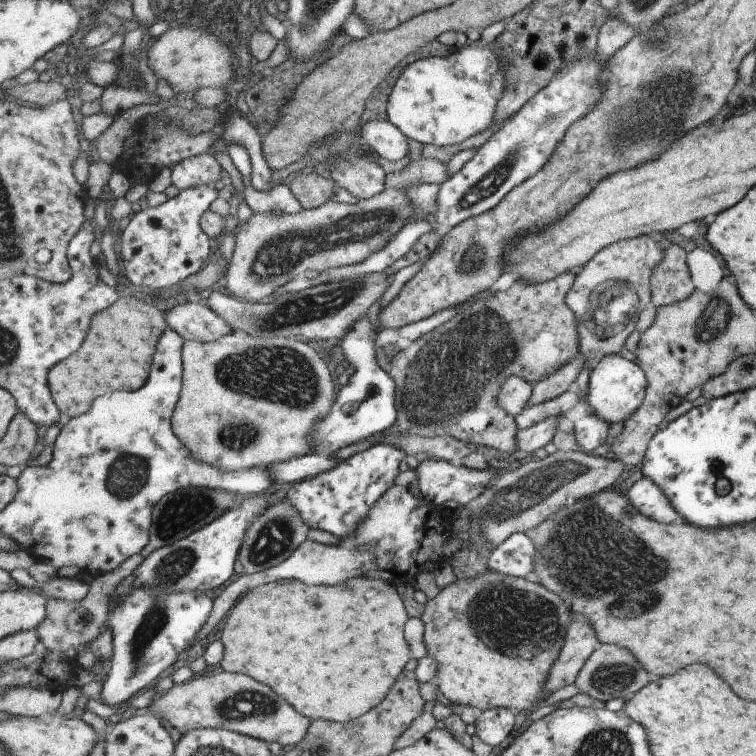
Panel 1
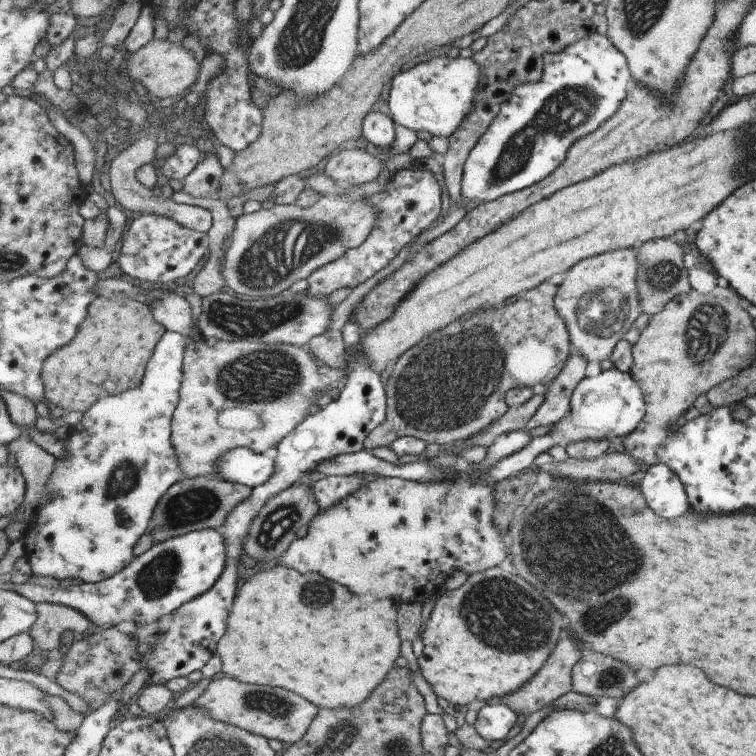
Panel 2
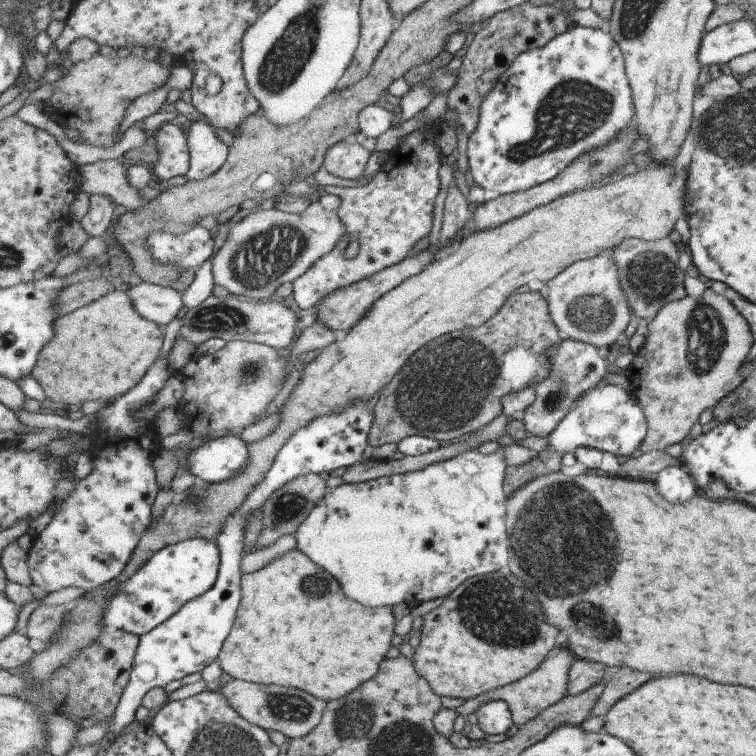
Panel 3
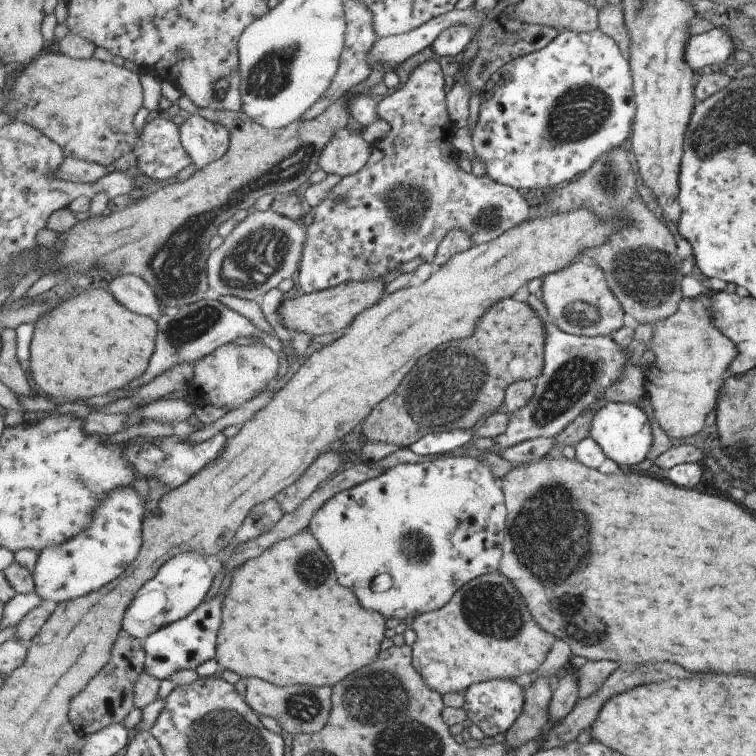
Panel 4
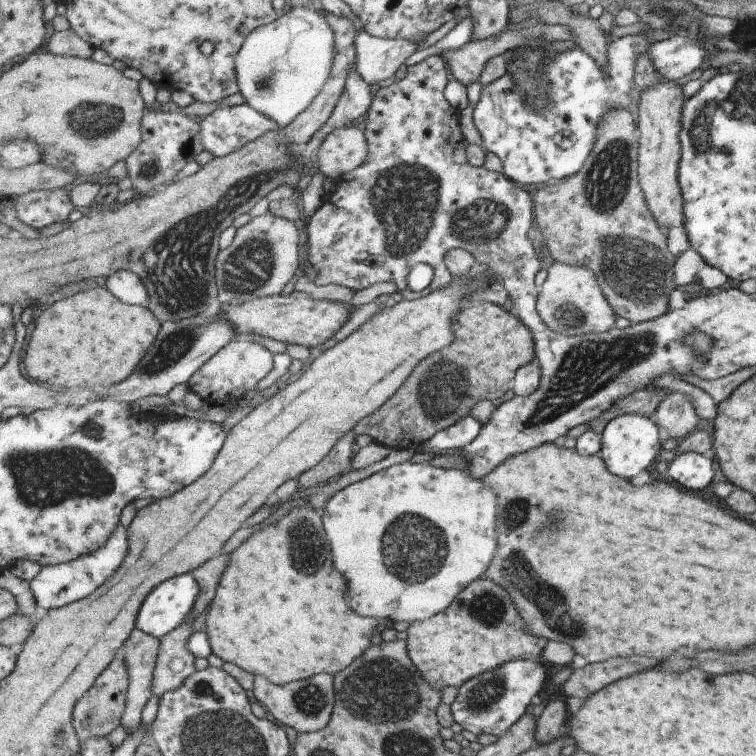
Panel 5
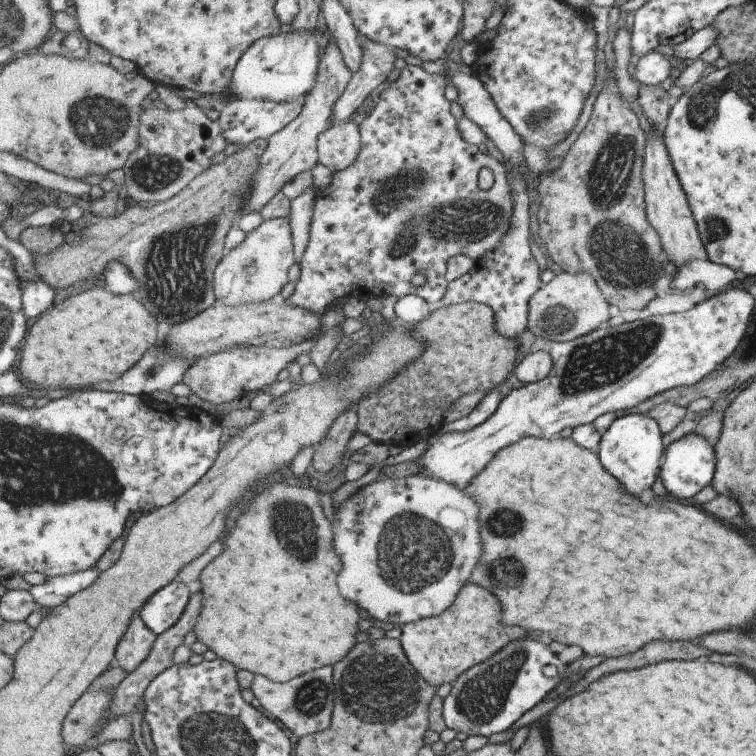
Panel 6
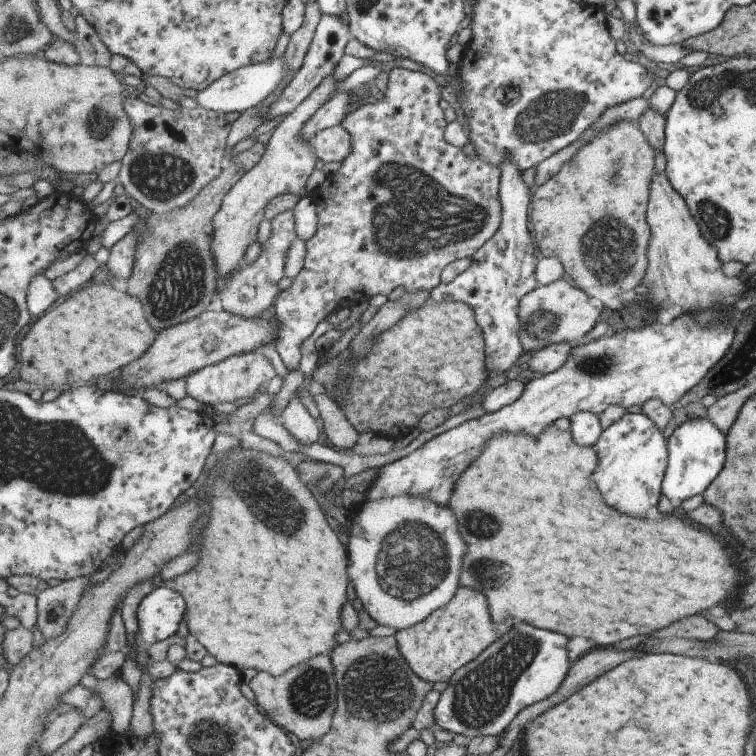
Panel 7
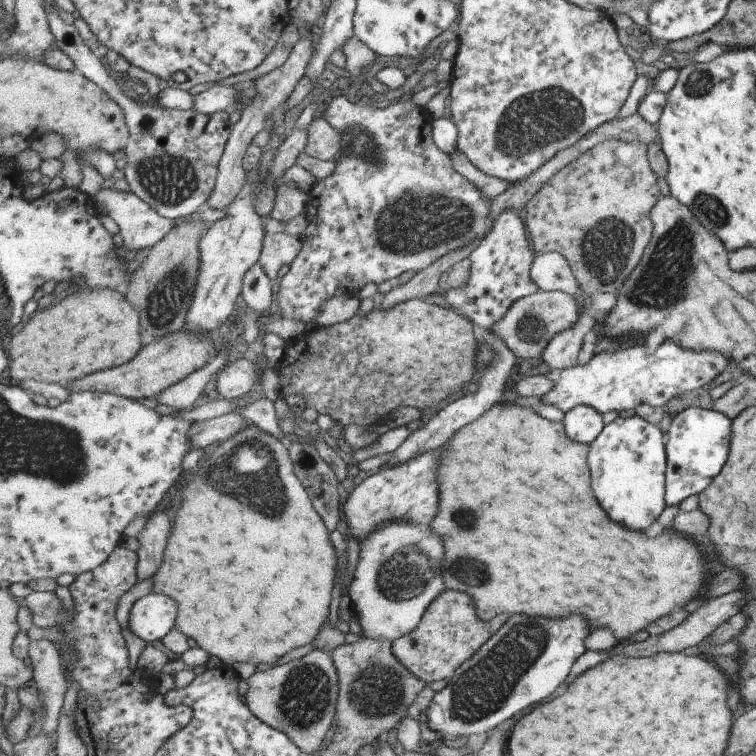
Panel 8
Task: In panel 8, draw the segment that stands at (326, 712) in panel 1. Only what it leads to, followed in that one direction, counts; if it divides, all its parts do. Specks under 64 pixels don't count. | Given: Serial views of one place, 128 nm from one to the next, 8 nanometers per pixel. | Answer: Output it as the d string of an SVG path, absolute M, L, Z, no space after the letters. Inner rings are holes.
M253 423L247 430L239 432L237 436L233 436L229 441L215 444L209 448L205 458L200 460L197 467L189 471L189 473L187 478L189 484L187 484L187 490L185 490L185 502L183 502L183 506L179 510L173 534L169 538L167 556L163 556L165 564L151 578L153 593L171 596L171 598L177 600L177 604L179 604L177 628L181 629L188 637L193 638L199 647L204 648L210 655L217 656L222 660L223 664L227 665L245 663L255 664L255 666L259 666L259 664L273 666L285 654L289 654L291 650L307 646L307 644L313 645L315 638L321 634L321 630L327 624L329 614L331 614L331 602L333 602L333 588L335 588L339 558L337 558L337 550L335 550L335 546L331 542L331 533L325 521L321 518L319 512L315 510L309 492L295 474L287 443L271 434L263 433L263 430Z

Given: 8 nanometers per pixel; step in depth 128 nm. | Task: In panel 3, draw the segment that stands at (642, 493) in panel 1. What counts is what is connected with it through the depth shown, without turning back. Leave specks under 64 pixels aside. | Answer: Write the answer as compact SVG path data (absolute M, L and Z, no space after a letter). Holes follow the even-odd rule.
M679 465L663 468L654 482L667 504L681 504L695 492L693 478L689 478L689 472Z

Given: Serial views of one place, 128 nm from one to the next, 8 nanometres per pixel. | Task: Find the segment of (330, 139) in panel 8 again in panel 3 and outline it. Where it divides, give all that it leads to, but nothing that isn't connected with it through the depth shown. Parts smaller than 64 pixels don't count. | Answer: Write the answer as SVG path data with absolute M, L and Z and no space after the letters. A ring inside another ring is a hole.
M339 142L330 148L324 160L324 168L345 180L359 180L369 164L371 151L355 142Z

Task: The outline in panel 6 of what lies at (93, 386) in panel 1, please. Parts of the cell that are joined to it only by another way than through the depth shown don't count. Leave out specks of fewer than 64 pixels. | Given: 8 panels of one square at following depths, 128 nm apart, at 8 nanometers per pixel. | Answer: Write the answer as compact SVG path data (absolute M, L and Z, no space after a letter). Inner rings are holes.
M107 286L87 289L61 304L51 306L31 326L22 348L18 374L35 386L53 386L55 390L87 388L87 384L115 382L130 371L146 352L157 345L158 320L147 310L137 296L117 296Z

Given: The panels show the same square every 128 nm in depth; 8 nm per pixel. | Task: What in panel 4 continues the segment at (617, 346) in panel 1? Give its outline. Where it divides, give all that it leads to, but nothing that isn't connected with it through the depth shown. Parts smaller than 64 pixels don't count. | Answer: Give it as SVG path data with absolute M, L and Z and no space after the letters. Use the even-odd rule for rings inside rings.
M578 259L571 266L547 275L543 278L541 289L550 318L567 333L591 337L615 336L615 331L623 326L623 305L619 304L615 293L609 288L607 271L586 259Z

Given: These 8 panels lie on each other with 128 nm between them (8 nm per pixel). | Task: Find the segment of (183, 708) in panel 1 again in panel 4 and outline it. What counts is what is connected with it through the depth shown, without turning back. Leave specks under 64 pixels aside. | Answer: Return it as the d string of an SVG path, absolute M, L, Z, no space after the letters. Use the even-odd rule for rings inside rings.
M249 677L246 680L245 700L257 714L275 719L283 730L292 735L323 730L331 714L331 688L315 688L315 686L281 688L263 682L259 678Z

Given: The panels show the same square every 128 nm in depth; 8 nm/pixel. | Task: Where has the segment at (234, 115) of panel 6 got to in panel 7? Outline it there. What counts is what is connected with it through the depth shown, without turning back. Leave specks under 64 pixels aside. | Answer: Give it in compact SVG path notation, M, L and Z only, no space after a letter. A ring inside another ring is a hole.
M322 14L321 22L317 27L315 38L309 47L309 52L301 67L299 74L295 76L293 82L287 86L287 90L283 90L283 94L279 96L279 100L273 102L273 106L269 108L269 112L265 114L263 120L275 120L275 118L283 118L291 114L299 105L303 104L314 92L315 89L327 78L333 74L335 66L341 62L341 58L345 56L345 48L349 44L349 40L353 38L350 23L346 18L339 18L333 14Z

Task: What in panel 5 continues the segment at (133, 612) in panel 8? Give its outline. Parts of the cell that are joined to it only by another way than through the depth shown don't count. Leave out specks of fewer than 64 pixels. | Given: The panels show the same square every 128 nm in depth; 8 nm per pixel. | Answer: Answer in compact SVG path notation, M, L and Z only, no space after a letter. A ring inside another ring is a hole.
M194 572L176 576L175 578L171 578L171 580L167 580L167 582L163 582L163 584L159 584L147 596L147 600L143 602L143 606L139 610L139 616L137 617L136 628L143 630L145 634L151 634L151 636L162 640L171 631L179 628L180 624L183 624L183 620L195 608L195 602L197 602L199 594L201 594L201 584L195 578Z

